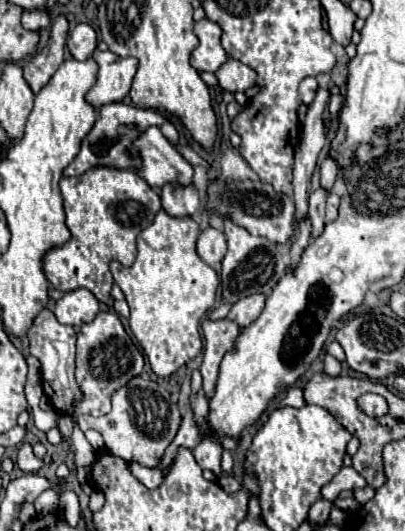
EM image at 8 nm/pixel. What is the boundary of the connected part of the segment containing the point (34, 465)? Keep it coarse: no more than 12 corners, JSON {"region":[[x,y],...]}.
{"region":[[24,442],[18,450],[16,466],[24,472],[38,472],[42,460]]}

